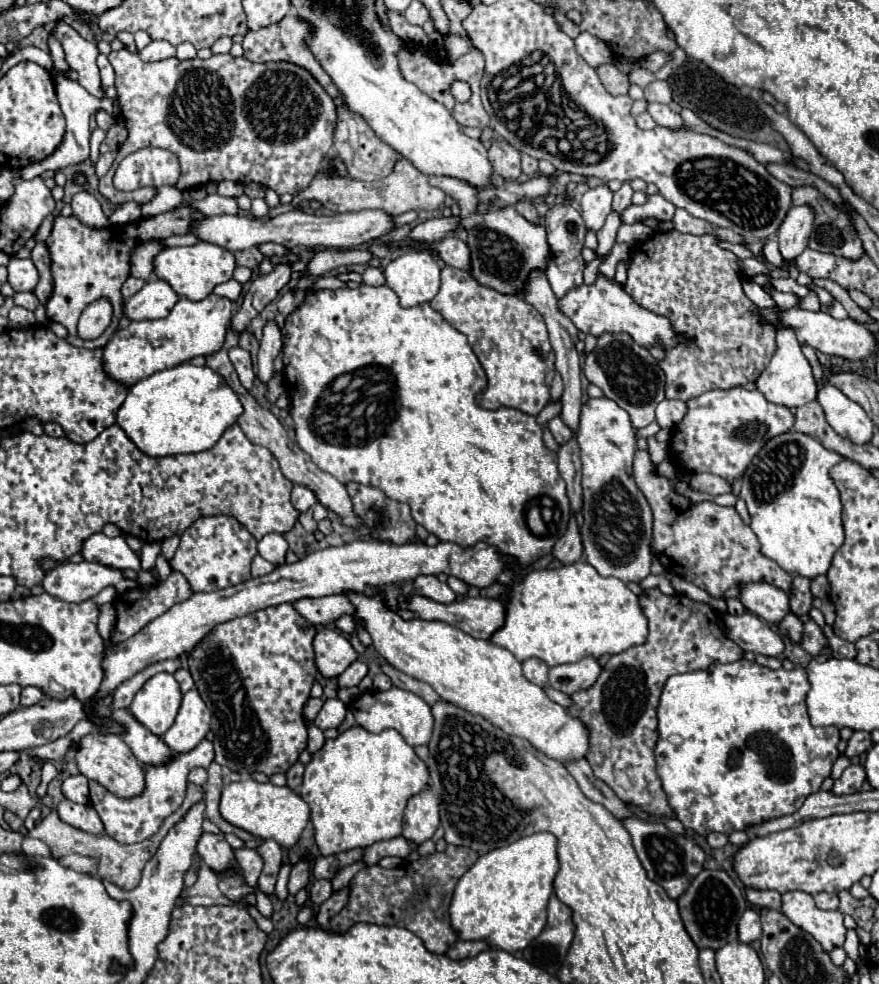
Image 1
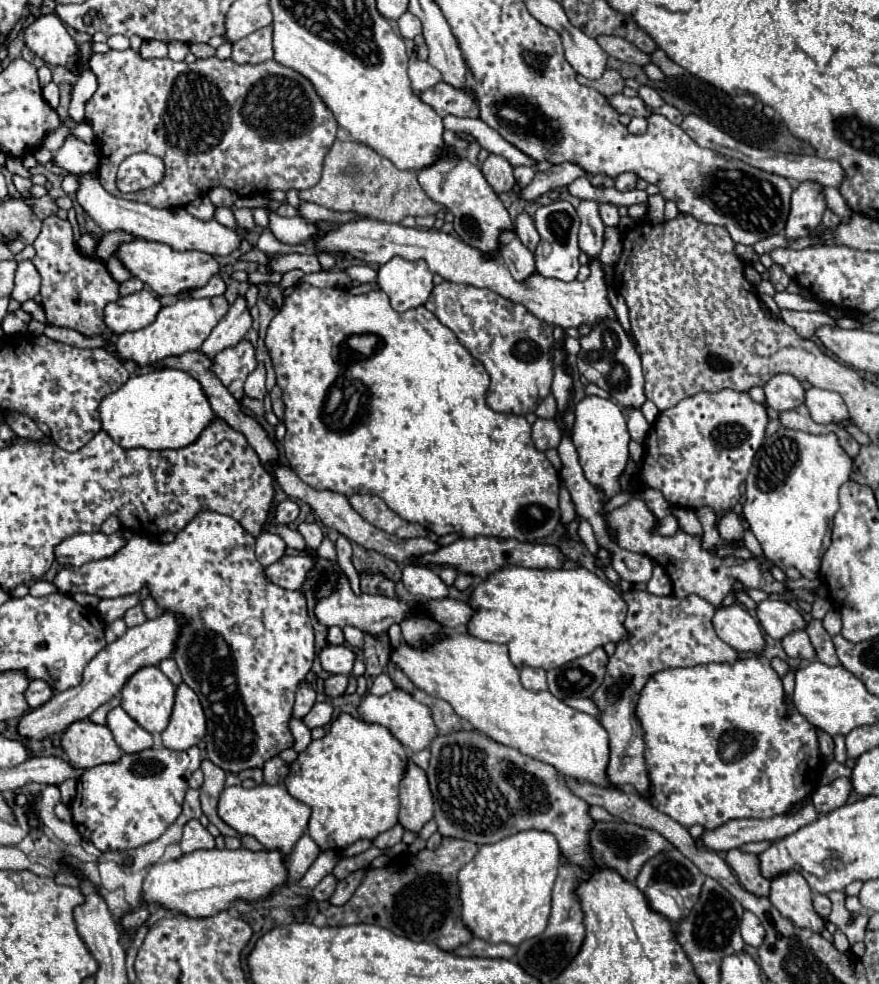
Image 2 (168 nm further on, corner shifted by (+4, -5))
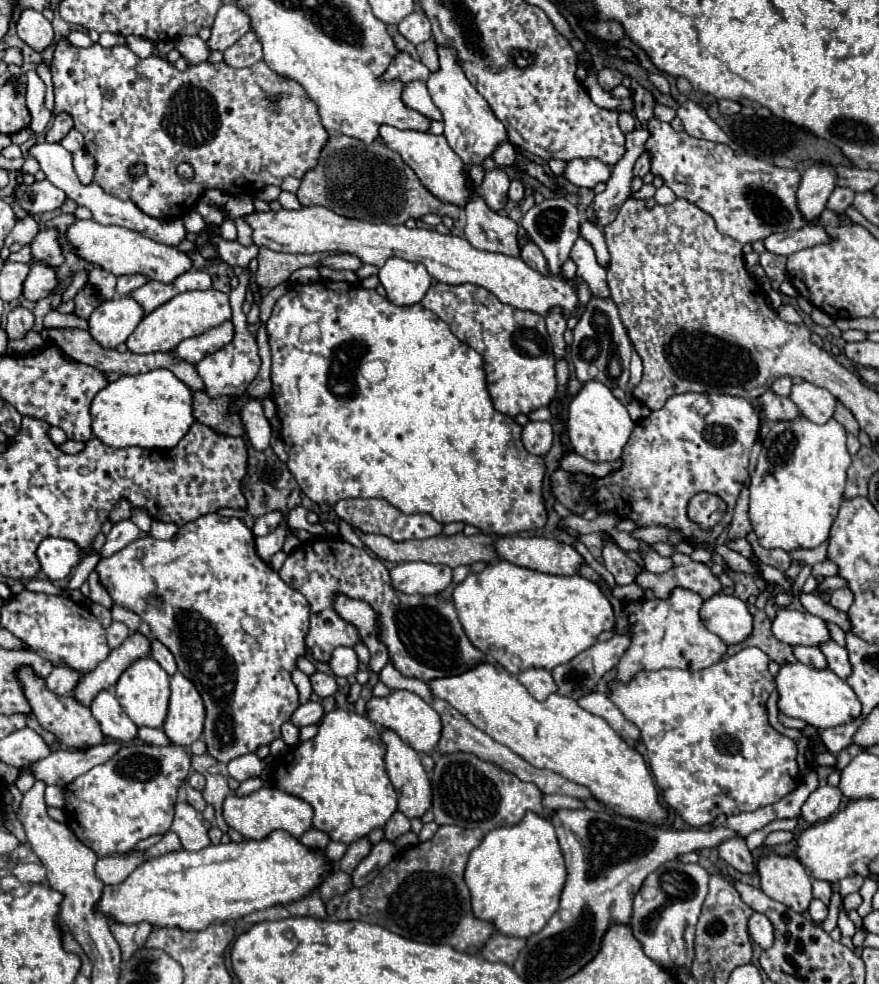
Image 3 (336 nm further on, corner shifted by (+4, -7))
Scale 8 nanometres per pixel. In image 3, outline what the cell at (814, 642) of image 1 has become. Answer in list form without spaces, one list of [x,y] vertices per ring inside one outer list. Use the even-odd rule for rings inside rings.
[[[827,641],[819,647],[823,651],[823,655],[827,657],[827,663],[829,663],[829,669],[841,677],[841,679],[847,679],[853,671],[851,663],[849,663],[849,655],[845,653],[847,649],[845,647],[839,647],[835,641]]]

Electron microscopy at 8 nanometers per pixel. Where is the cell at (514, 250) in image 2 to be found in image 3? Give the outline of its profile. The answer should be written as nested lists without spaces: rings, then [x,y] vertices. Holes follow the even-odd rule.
[[[467,177],[467,187],[471,191],[463,211],[465,211],[465,237],[481,251],[499,251],[503,255],[517,257],[517,225],[509,217],[503,217],[487,207],[483,197],[477,193],[475,183]]]

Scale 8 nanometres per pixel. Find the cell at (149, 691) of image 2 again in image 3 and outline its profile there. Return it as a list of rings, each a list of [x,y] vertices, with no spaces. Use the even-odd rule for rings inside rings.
[[[143,657],[131,663],[121,677],[115,683],[115,697],[119,699],[123,711],[129,715],[129,719],[135,725],[145,725],[145,727],[163,727],[165,715],[167,715],[167,705],[169,705],[169,675],[165,669],[153,659],[153,657]]]

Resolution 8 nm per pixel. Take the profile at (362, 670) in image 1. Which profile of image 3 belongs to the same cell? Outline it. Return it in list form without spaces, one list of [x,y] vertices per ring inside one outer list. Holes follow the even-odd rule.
[[[313,673],[309,677],[311,685],[313,685],[313,691],[319,695],[319,697],[329,697],[337,691],[337,683],[335,683],[335,677],[331,675],[325,675],[325,673]]]

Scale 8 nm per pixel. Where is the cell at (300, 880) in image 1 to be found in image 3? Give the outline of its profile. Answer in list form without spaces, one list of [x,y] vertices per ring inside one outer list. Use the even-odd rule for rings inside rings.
[[[309,829],[305,835],[301,835],[299,839],[303,845],[311,845],[311,847],[319,847],[319,849],[325,849],[327,843],[331,841],[327,833],[319,831],[319,829]]]

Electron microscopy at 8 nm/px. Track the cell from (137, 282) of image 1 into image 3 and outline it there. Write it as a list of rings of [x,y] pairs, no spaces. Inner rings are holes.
[[[123,275],[123,277],[117,277],[117,293],[119,295],[127,295],[131,293],[133,289],[139,289],[141,285],[147,283],[147,277],[145,275]]]

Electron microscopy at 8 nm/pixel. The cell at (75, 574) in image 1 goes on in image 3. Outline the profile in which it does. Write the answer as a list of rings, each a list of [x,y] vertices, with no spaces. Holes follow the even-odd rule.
[[[209,513],[203,515],[187,525],[183,525],[177,535],[169,541],[161,541],[161,539],[153,539],[153,537],[143,537],[137,539],[133,543],[129,543],[125,549],[121,549],[119,553],[101,559],[99,565],[95,567],[95,571],[101,577],[101,583],[107,587],[113,603],[137,613],[145,623],[149,623],[151,627],[151,635],[155,639],[159,639],[173,655],[177,661],[177,669],[179,673],[183,673],[187,679],[191,679],[197,687],[197,691],[203,697],[205,709],[207,709],[207,717],[205,717],[205,743],[207,743],[207,751],[211,757],[215,757],[221,763],[229,763],[235,757],[241,757],[245,753],[255,753],[255,749],[259,745],[269,745],[273,739],[281,737],[281,725],[285,721],[289,721],[289,717],[293,715],[293,711],[299,707],[299,691],[295,687],[295,683],[291,681],[291,671],[297,667],[295,661],[299,655],[305,655],[305,635],[309,631],[309,603],[307,599],[291,589],[287,583],[281,581],[279,573],[271,569],[271,565],[267,565],[255,551],[255,537],[251,533],[251,529],[237,517],[221,517],[217,513]]]

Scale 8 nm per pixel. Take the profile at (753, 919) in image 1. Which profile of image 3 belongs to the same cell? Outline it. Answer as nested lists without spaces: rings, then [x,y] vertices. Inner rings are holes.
[[[753,913],[749,919],[749,935],[761,949],[769,949],[773,945],[771,921],[763,913]]]

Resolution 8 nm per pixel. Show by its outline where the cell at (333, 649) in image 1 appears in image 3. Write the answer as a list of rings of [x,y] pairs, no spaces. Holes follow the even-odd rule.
[[[337,647],[333,651],[333,655],[331,655],[331,661],[329,661],[329,667],[337,677],[355,675],[357,673],[357,665],[359,665],[357,653],[351,647]]]

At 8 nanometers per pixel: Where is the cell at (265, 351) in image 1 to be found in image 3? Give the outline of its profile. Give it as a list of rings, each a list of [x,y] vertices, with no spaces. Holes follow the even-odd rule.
[[[249,399],[249,403],[241,409],[239,413],[241,423],[245,427],[247,439],[251,443],[253,449],[263,451],[269,447],[269,439],[271,439],[271,427],[269,421],[263,415],[263,407],[259,399]]]

